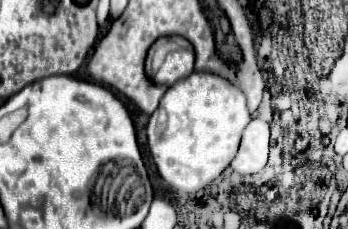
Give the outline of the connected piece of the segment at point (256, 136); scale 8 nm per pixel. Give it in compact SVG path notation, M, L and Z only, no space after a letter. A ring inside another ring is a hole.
M259 107L252 115L249 125L245 127L241 147L231 161L231 169L242 176L261 173L267 167L273 143L277 139L277 135L271 135L271 123L261 119L257 111Z

